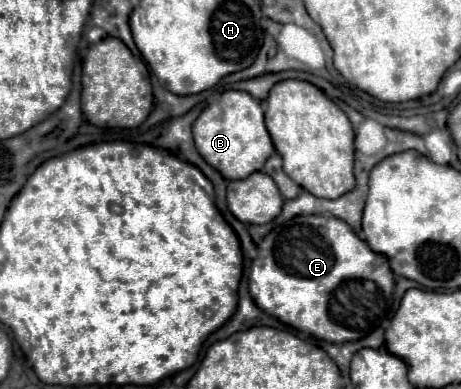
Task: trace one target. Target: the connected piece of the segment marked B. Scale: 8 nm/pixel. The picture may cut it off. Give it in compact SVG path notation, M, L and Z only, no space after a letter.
M227 90L221 94L219 102L207 106L193 122L193 138L197 152L205 158L205 162L219 170L227 180L241 180L259 172L265 160L275 152L271 136L265 128L259 100L241 90Z

